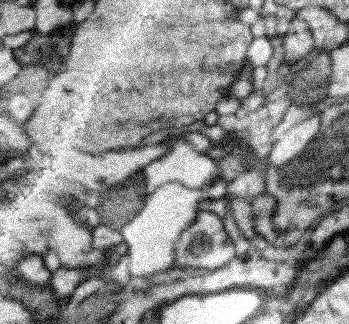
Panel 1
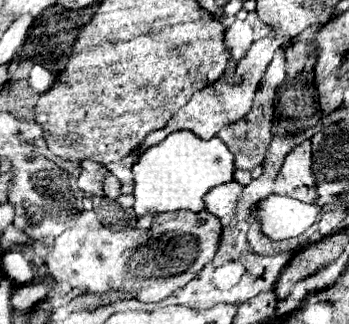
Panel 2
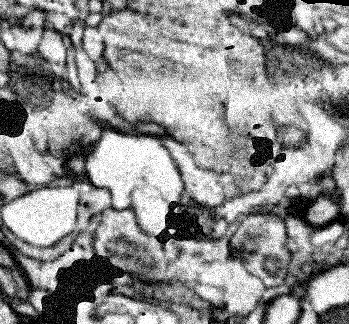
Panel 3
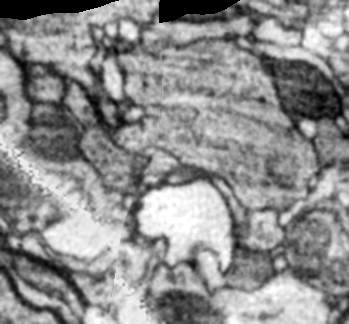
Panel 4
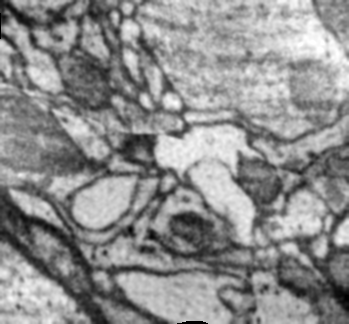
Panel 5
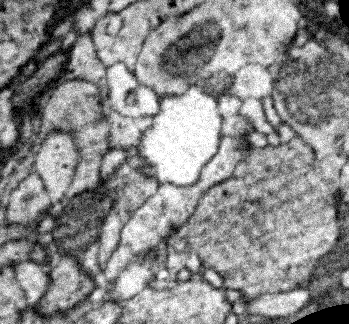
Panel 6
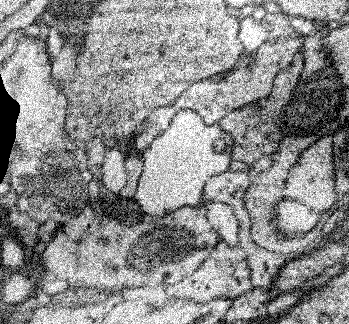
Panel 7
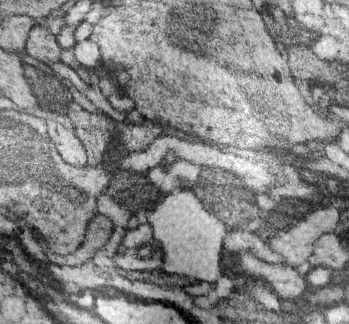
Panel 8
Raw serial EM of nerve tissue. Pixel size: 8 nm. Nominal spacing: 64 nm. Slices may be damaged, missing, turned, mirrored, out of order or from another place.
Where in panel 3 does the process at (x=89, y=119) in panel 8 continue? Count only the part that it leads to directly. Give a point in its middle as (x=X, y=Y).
(x=69, y=132)

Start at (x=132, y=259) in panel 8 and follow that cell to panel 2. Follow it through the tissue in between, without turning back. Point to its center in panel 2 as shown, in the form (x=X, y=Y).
(x=153, y=264)

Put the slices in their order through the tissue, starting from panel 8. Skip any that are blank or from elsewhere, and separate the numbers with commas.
8, 1, 5, 3, 4, 2, 7, 6

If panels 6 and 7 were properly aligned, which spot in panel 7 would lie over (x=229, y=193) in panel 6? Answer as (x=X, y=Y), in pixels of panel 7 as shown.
(x=157, y=92)

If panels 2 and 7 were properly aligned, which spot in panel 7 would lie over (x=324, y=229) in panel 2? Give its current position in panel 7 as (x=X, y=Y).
(x=327, y=237)

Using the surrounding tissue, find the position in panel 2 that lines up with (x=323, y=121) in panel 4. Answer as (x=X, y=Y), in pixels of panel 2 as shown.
(x=29, y=68)

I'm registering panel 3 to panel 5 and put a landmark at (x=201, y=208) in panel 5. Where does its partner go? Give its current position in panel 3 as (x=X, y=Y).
(x=129, y=233)

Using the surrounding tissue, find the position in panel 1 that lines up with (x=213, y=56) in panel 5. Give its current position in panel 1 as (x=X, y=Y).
(x=170, y=65)

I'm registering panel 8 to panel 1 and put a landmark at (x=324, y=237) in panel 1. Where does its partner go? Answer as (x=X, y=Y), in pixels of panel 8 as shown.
(x=31, y=241)

